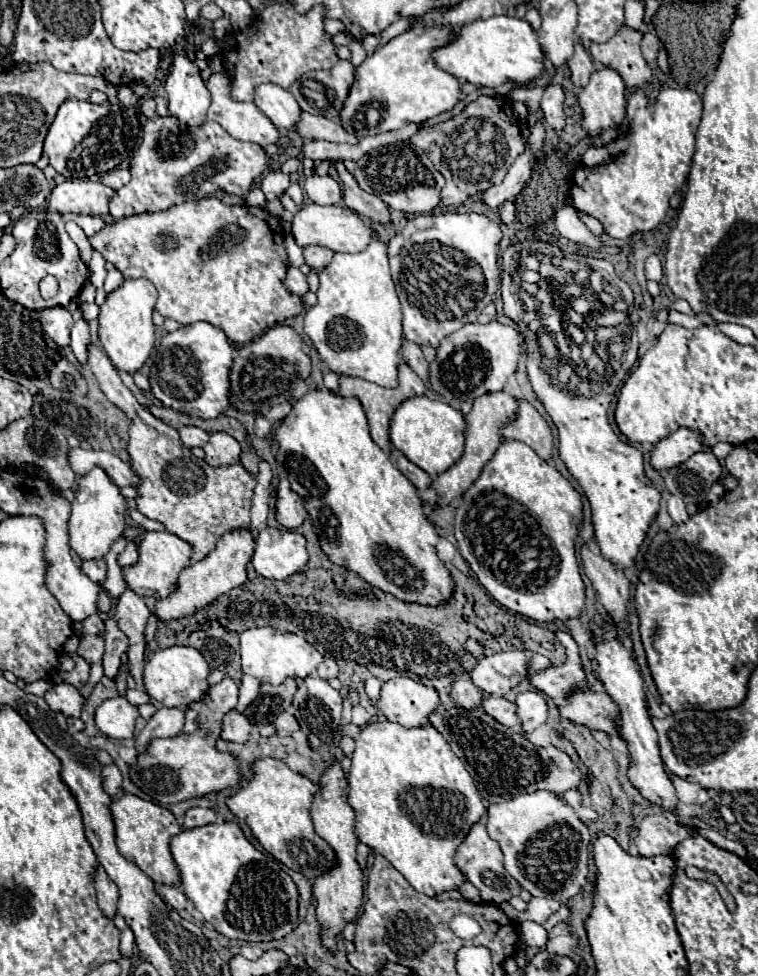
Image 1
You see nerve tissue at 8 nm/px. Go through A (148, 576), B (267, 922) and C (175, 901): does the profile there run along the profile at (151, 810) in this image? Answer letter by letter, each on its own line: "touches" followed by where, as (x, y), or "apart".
A: apart
B: touches (173, 856)
C: touches (166, 884)

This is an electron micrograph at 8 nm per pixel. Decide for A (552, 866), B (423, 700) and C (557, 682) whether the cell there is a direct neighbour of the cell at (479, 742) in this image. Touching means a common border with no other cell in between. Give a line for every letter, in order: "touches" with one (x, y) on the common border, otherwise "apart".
A: touches (526, 793)
B: touches (432, 713)
C: apart

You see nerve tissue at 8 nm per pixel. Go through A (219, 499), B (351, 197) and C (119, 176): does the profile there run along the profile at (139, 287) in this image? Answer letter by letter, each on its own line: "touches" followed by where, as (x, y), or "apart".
A: touches (109, 358)
B: apart
C: apart

